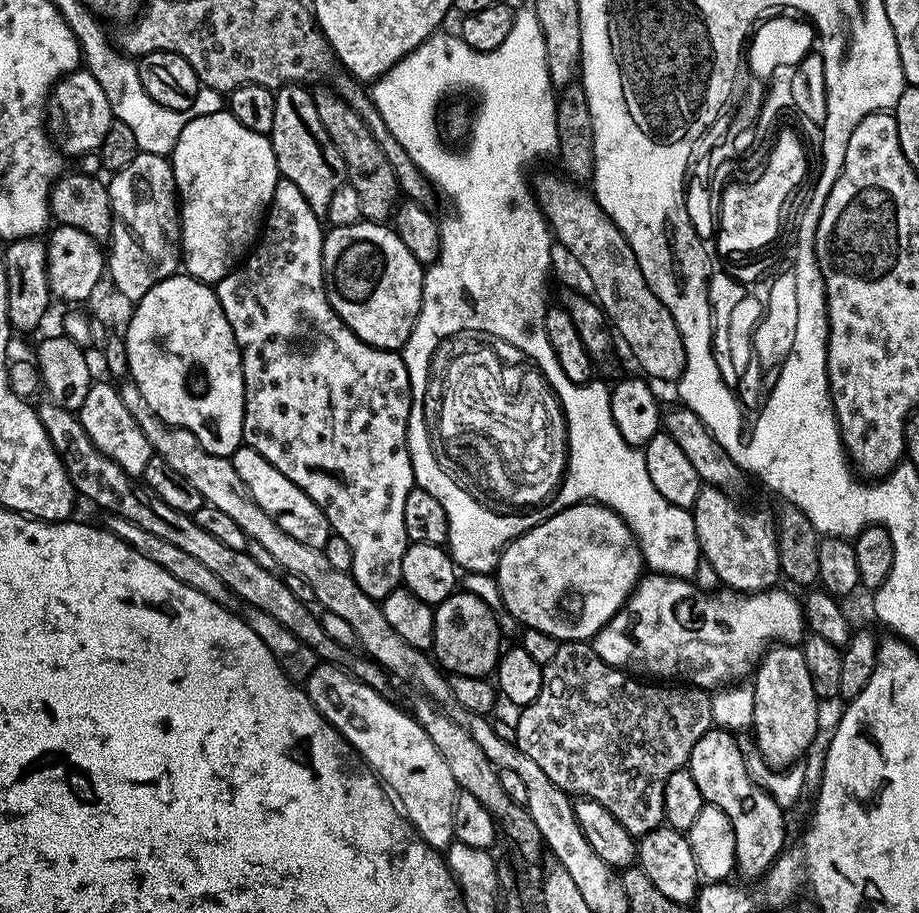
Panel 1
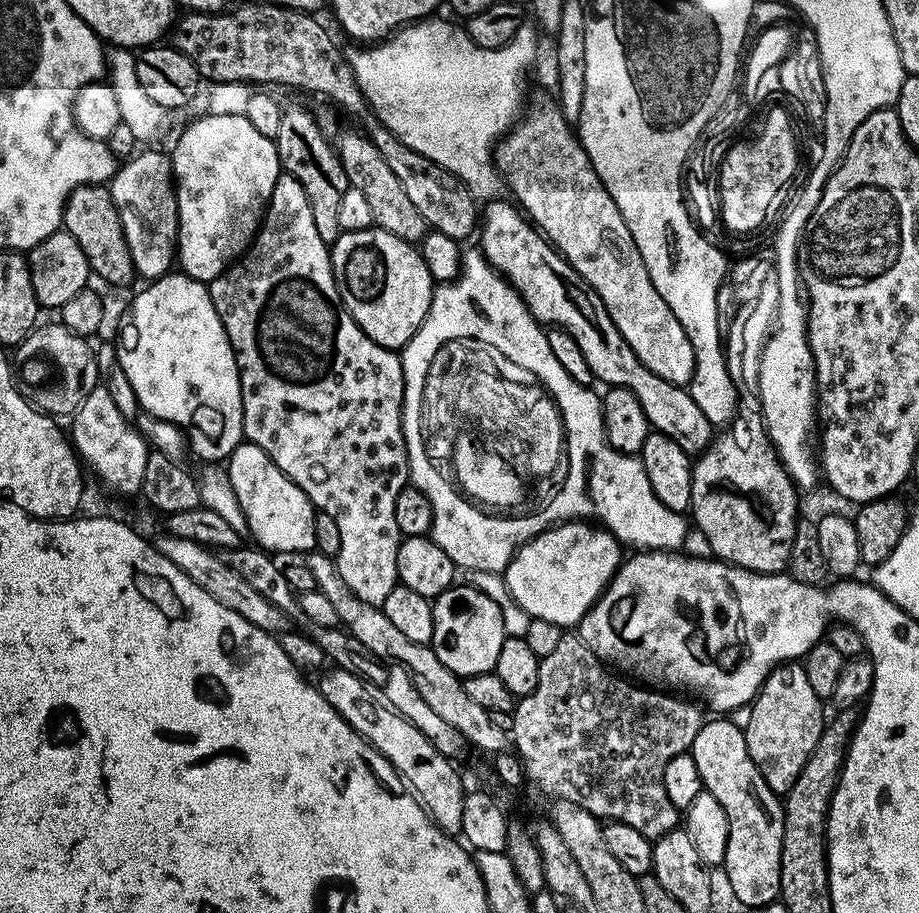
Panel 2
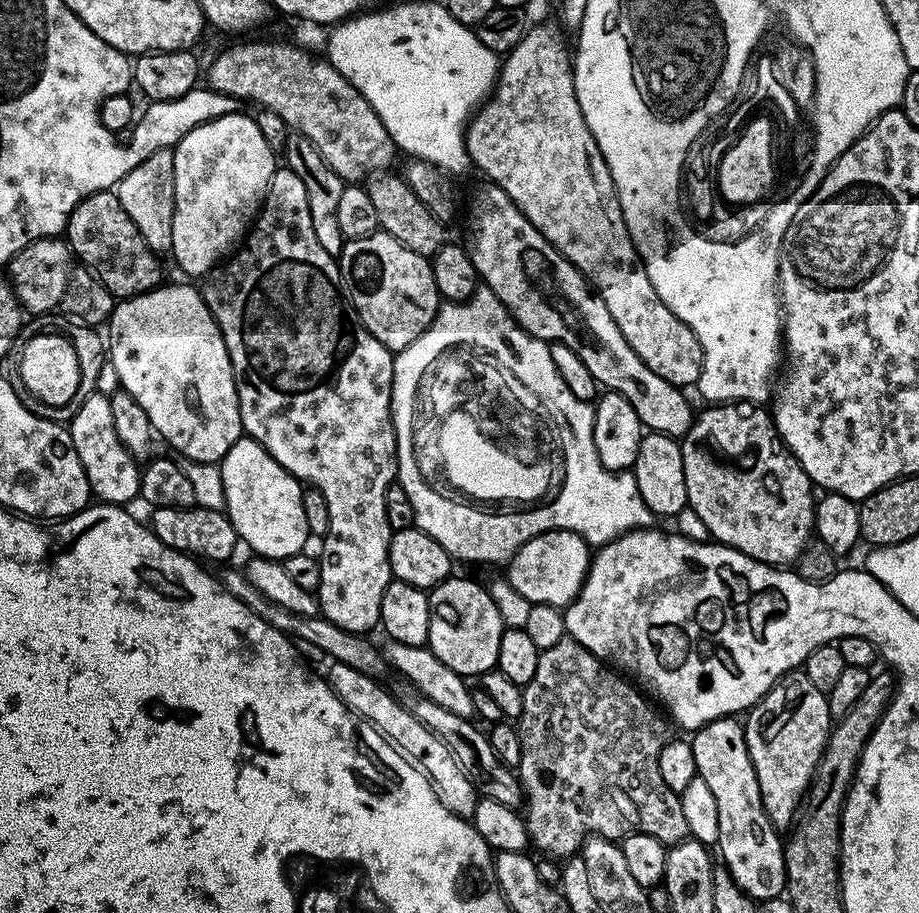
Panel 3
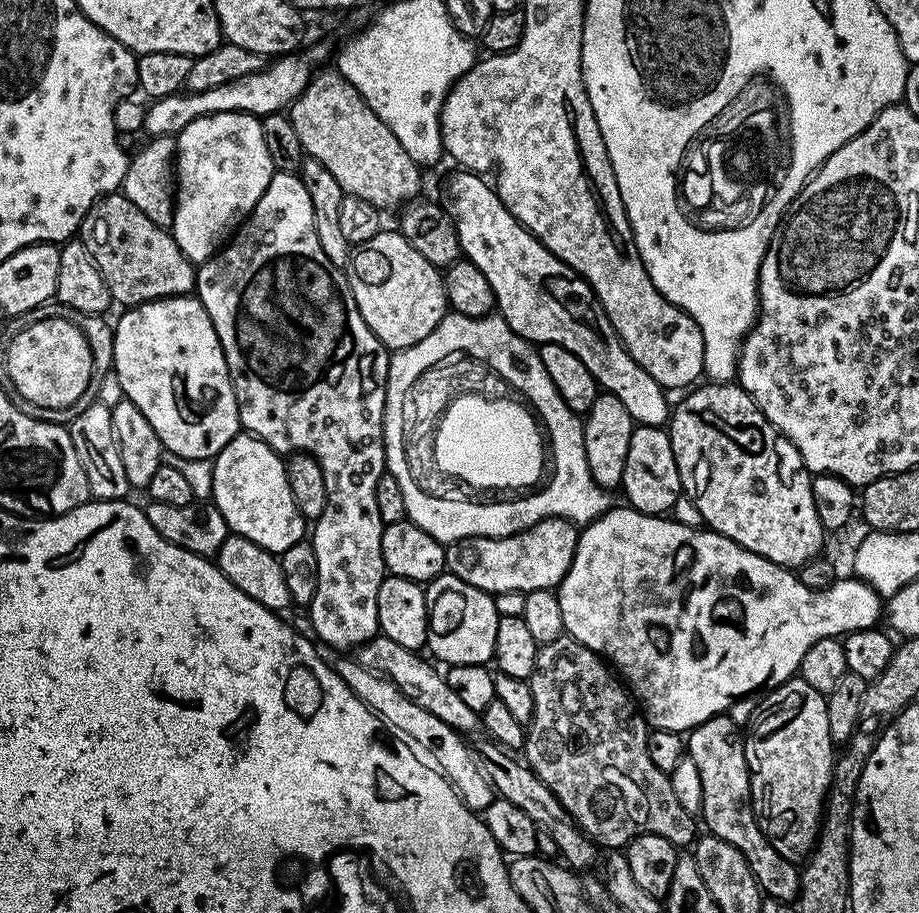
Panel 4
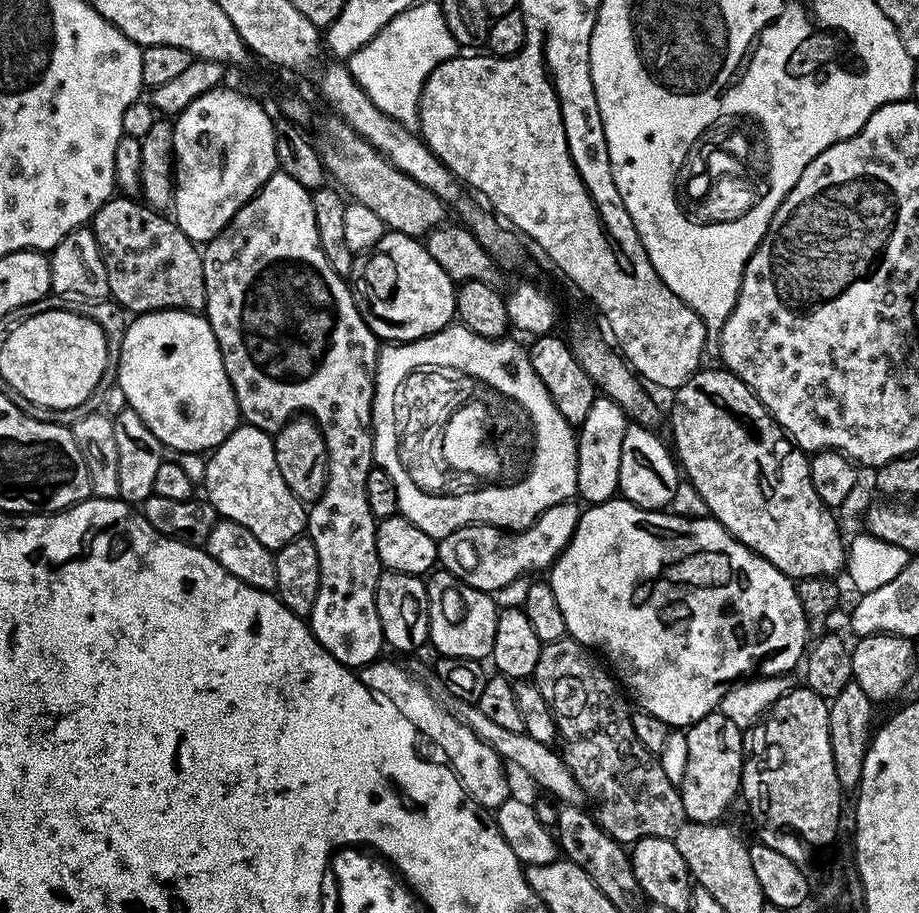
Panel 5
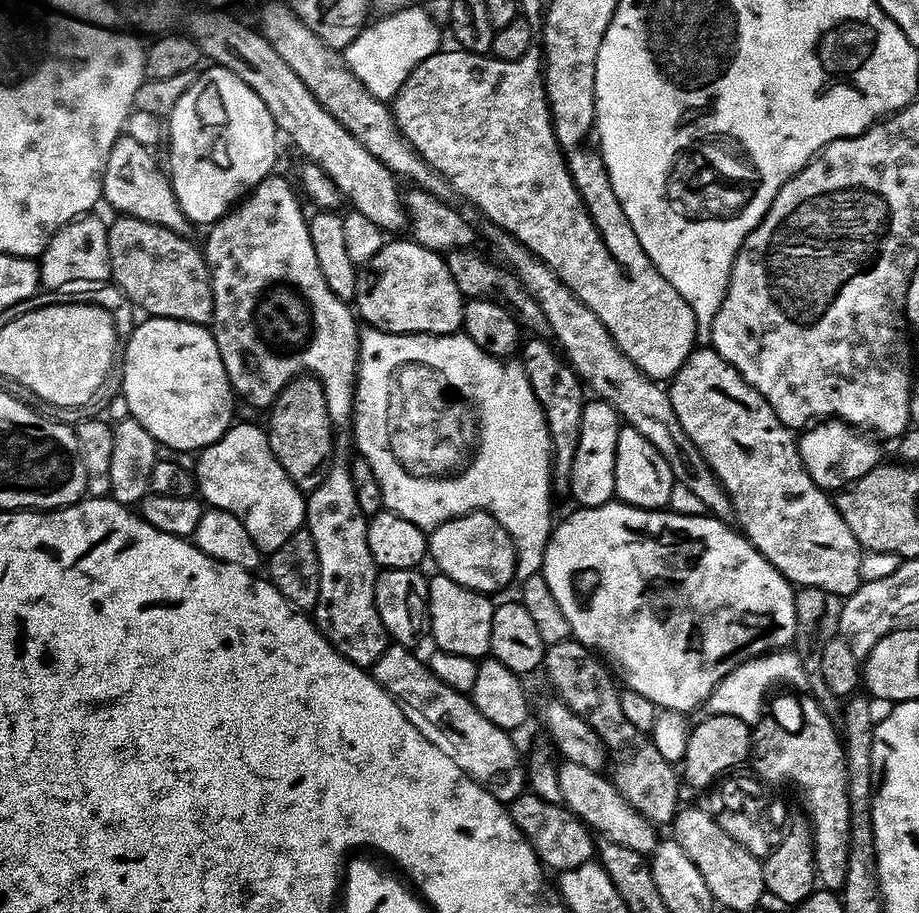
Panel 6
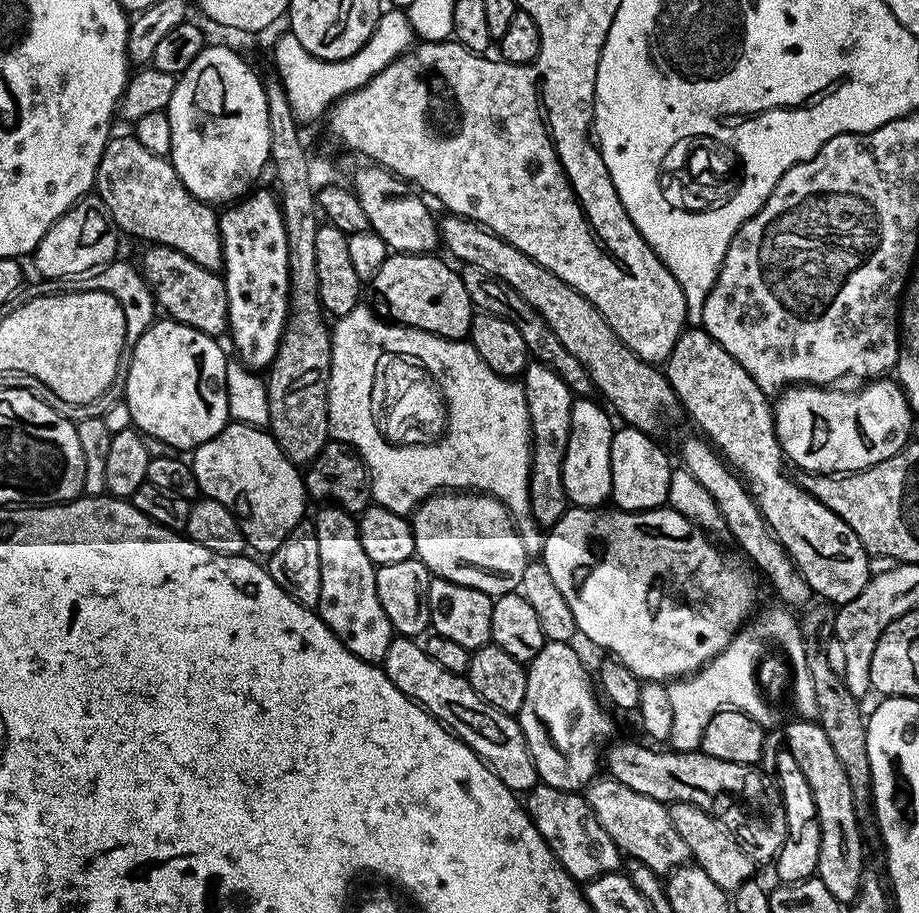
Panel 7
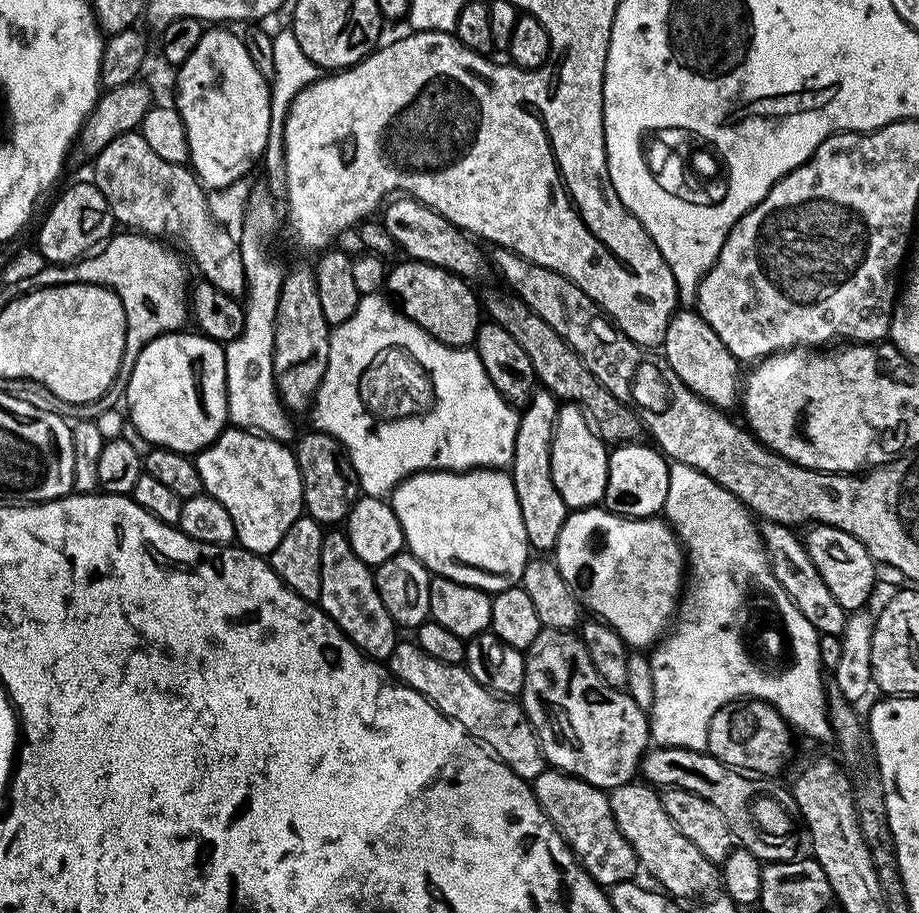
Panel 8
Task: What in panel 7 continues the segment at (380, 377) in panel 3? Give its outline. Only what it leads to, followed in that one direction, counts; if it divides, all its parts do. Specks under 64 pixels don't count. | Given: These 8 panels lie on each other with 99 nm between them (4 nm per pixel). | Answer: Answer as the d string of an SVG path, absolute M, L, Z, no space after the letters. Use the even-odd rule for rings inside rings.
M255 192L219 213L220 237L224 255L222 275L228 299L228 332L240 355L237 356L239 363L253 370L264 370L276 357L281 325L286 320L288 248L279 199L273 193L271 196L268 192ZM320 506L314 515L318 534L318 555L322 562L322 594L318 598L318 614L326 626L358 658L367 664L379 665L390 650L394 635L390 618L378 602L376 585L377 565L366 558L360 541L360 525L357 517L345 508Z

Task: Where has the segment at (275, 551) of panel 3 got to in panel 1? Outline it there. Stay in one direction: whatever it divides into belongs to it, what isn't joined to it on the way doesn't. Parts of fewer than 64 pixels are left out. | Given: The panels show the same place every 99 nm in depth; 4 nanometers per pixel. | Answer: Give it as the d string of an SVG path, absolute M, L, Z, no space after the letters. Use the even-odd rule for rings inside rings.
M247 446L237 448L230 459L234 470L238 470L238 478L246 482L246 490L250 490L254 502L258 502L258 506L262 506L262 510L266 510L266 514L270 514L270 518L274 518L274 522L278 522L278 526L282 526L282 530L290 534L290 538L298 538L298 542L321 550L326 546L330 535L326 514L305 492L294 486L294 482L286 478L286 474L266 462L266 458L258 454L258 450Z

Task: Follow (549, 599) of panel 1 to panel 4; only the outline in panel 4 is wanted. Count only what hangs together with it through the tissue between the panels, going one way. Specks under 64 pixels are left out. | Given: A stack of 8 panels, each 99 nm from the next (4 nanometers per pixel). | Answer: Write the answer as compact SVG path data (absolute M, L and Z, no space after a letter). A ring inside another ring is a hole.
M551 516L540 520L533 528L527 528L525 532L519 532L506 538L462 538L445 547L444 562L451 575L462 578L462 582L489 594L497 594L496 592L523 594L543 588L555 589L564 581L564 575L570 570L570 562L574 558L574 550L576 549L577 535L577 525L572 521Z

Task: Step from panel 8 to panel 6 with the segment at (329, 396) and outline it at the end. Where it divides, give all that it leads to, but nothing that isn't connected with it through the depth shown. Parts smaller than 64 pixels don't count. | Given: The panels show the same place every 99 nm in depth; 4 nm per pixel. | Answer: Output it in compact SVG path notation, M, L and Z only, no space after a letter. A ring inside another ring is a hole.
M365 327L360 332L360 362L356 370L356 393L354 394L354 402L352 403L352 422L350 425L350 433L356 439L356 452L366 458L366 462L370 462L370 470L374 470L374 478L378 478L378 486L382 490L382 498L384 499L384 508L387 511L398 514L402 518L406 518L406 522L414 522L414 526L431 530L438 527L442 522L453 520L459 516L464 516L467 512L489 512L499 524L504 527L509 536L513 539L513 547L518 551L521 559L530 558L531 573L539 573L544 566L544 547L548 544L548 537L552 535L554 527L554 519L552 520L552 500L554 493L552 491L552 443L550 442L549 427L546 426L545 415L542 414L541 404L536 398L533 400L520 400L520 396L534 396L533 388L529 385L529 379L526 378L523 363L516 358L510 358L504 361L501 357L490 356L486 354L480 347L474 345L469 336L464 333L448 333L446 335L430 335L429 332L383 332L377 328ZM400 360L428 360L428 364L436 364L436 368L440 368L445 376L448 376L452 383L461 389L465 401L474 402L478 405L480 412L480 445L476 448L476 457L469 462L468 468L461 470L457 476L440 476L435 480L432 476L415 476L415 471L409 470L398 460L392 460L392 456L388 456L387 450L384 449L384 400L388 400L388 372L392 372L392 368L396 368L396 364L400 364Z

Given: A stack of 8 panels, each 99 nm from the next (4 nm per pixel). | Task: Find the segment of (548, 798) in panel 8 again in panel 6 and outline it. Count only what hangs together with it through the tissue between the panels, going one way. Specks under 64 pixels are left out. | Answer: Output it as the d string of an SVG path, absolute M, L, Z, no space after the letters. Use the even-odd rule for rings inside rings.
M525 790L518 799L512 801L510 811L513 822L518 826L518 830L522 830L545 869L552 871L553 868L553 873L559 874L566 870L574 870L593 859L593 833L588 825L583 824L563 803L543 800L531 790Z

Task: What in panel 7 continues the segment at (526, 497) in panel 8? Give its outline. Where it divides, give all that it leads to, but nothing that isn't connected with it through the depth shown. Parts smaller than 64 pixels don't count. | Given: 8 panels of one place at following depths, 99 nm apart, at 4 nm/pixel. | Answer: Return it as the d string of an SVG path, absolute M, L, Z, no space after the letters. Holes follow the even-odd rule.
M529 363L524 370L522 387L529 411L529 430L531 432L532 461L528 475L528 497L530 514L537 528L550 530L557 524L570 507L566 486L562 482L562 466L566 458L566 446L570 442L570 414L574 393L550 366Z

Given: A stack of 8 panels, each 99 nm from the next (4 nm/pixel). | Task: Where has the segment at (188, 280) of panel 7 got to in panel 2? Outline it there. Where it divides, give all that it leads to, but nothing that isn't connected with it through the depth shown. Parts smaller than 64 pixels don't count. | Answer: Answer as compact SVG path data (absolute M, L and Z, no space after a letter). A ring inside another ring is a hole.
M87 184L75 188L64 207L62 228L72 235L78 246L82 246L82 254L86 254L93 277L101 276L108 284L128 284L134 280L130 250L120 228L120 215L112 201L112 193L105 185Z

